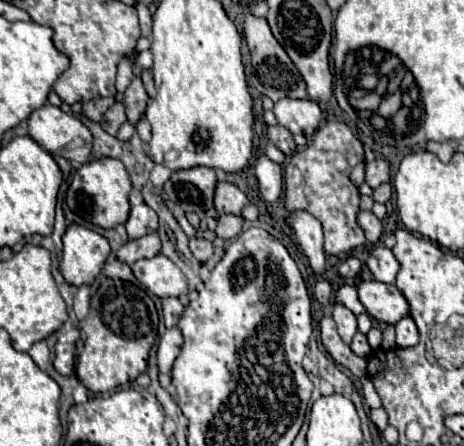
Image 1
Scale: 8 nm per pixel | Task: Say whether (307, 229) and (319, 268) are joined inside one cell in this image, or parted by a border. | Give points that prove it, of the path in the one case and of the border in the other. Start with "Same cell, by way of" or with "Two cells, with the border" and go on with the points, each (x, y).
Same cell, by way of (307, 240)

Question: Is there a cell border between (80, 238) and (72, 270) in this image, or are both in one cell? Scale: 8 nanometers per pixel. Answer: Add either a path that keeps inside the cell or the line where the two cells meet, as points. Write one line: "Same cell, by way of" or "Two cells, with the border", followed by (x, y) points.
Same cell, by way of (69, 252)

